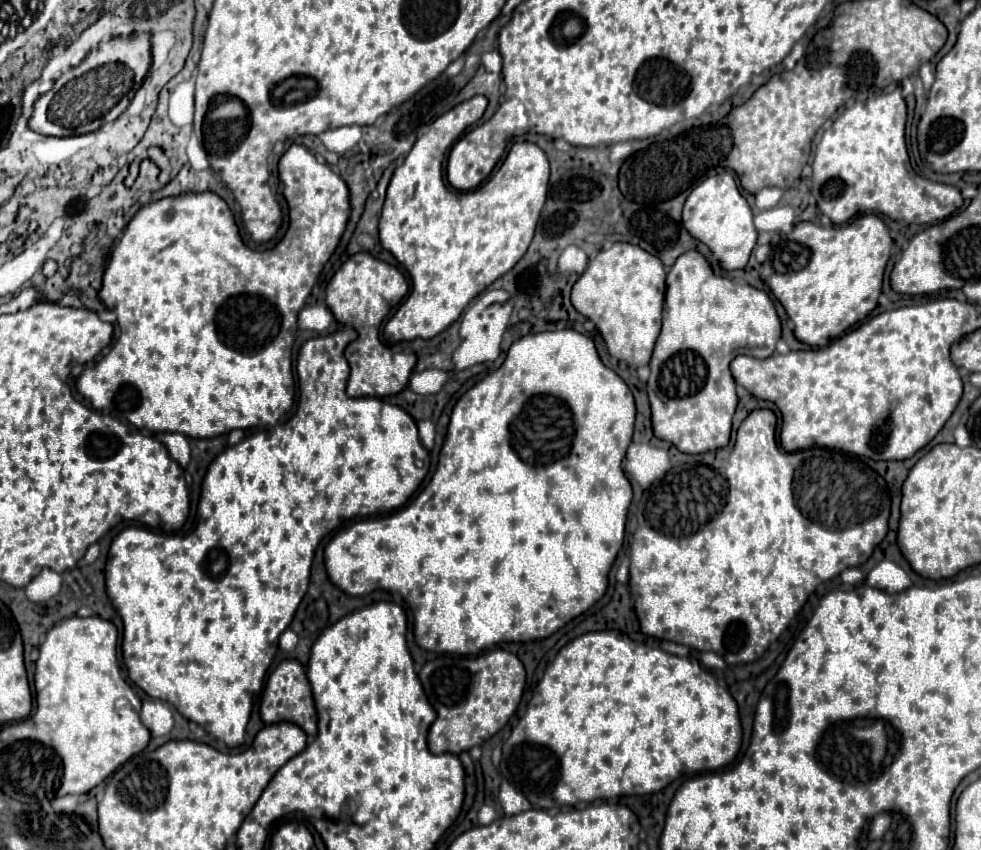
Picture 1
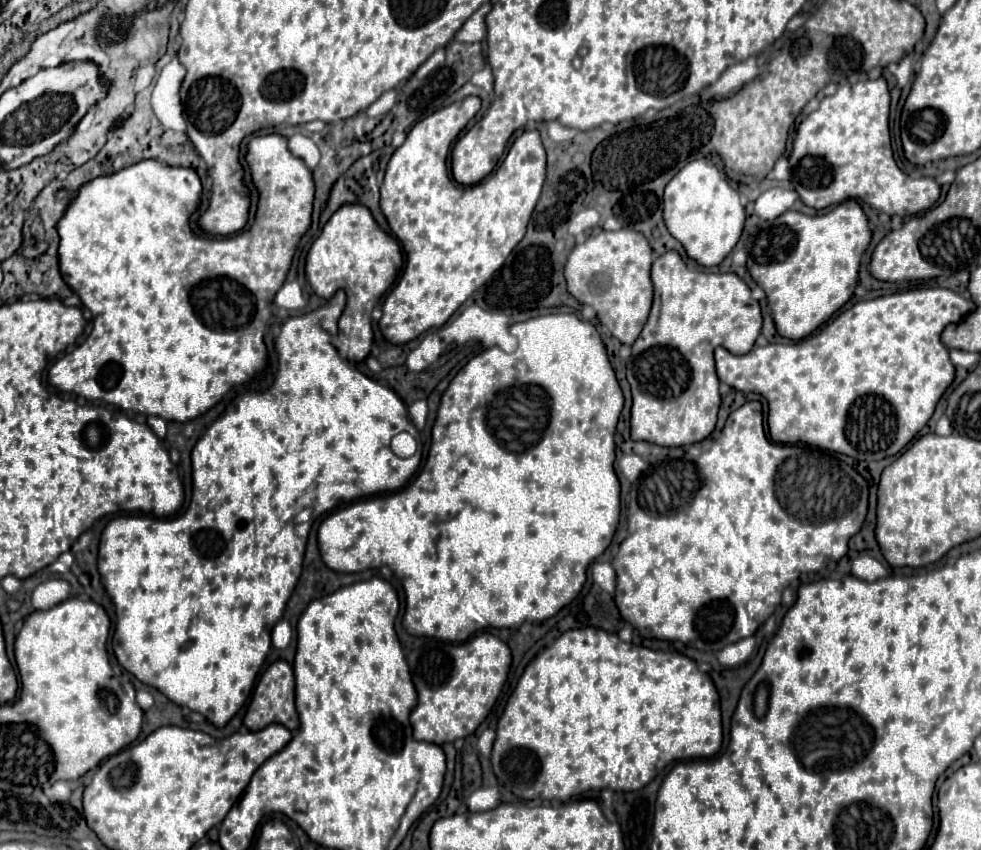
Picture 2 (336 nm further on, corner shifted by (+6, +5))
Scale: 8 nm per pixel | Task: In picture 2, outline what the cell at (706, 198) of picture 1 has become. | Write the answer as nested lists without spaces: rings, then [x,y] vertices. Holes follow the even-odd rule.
[[[700,155],[685,164],[665,186],[663,220],[671,236],[683,244],[689,258],[701,266],[717,266],[741,238],[745,208],[739,192],[729,186],[725,172],[710,158]]]

